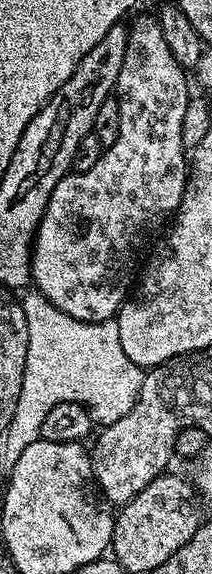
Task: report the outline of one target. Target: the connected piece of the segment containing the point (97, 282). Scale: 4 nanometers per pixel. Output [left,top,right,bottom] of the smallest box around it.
[31,17,189,322]

